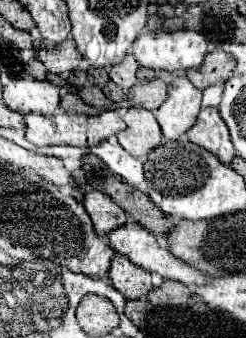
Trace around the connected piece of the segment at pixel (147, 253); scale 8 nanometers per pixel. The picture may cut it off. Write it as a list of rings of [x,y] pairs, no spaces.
[[[127,222],[125,226],[121,226],[121,230],[113,230],[113,232],[109,234],[109,240],[111,240],[111,246],[115,246],[115,250],[117,250],[119,254],[127,256],[135,266],[141,266],[141,268],[145,268],[145,270],[157,272],[159,276],[163,276],[163,278],[167,278],[167,280],[177,280],[177,282],[183,282],[183,284],[187,284],[187,286],[193,286],[193,284],[201,286],[201,284],[207,284],[207,282],[209,282],[209,278],[207,278],[205,272],[195,270],[193,266],[189,266],[189,264],[185,264],[183,260],[175,258],[175,256],[169,252],[169,248],[167,248],[165,244],[161,244],[161,242],[157,240],[157,236],[153,236],[151,232],[147,232],[143,226],[137,226],[137,224],[133,224],[133,222]]]

